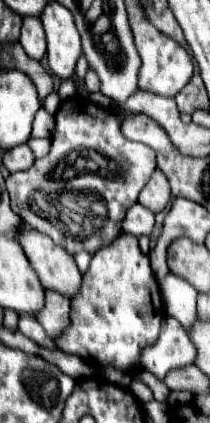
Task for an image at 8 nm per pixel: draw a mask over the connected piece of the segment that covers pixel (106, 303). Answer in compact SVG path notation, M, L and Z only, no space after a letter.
M120 234L110 246L100 248L90 262L90 268L82 276L82 286L76 296L70 298L70 326L64 334L56 336L56 346L66 354L76 354L86 362L98 366L114 366L124 372L140 370L140 350L148 344L154 344L160 334L162 322L162 306L154 306L152 302L160 302L160 288L156 276L152 274L148 256L140 253L138 238L132 234Z

